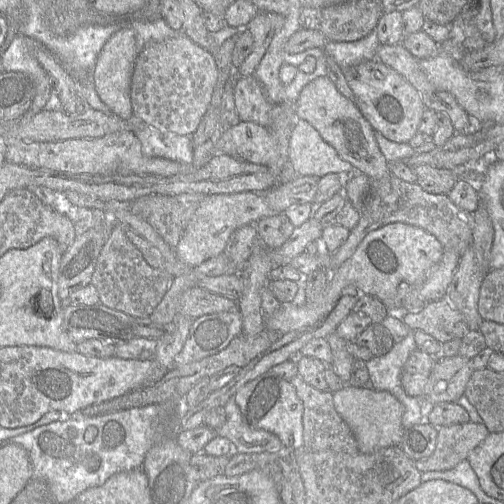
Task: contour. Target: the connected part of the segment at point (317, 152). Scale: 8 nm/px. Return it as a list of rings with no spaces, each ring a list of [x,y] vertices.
[[[300,118],[296,119],[291,130],[289,162],[298,176],[320,178],[328,173],[349,176],[357,172],[313,126]]]

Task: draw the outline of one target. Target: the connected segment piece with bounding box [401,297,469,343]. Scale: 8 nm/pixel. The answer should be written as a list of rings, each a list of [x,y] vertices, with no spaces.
[[[446,297],[429,302],[417,311],[404,312],[401,318],[411,331],[420,329],[440,343],[455,338],[461,339],[469,330],[464,315]]]

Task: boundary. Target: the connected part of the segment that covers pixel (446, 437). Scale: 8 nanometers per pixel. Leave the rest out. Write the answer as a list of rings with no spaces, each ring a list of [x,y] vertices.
[[[459,423],[438,428],[434,452],[414,462],[420,472],[453,469],[467,460],[471,451],[479,446],[490,434],[484,423]]]

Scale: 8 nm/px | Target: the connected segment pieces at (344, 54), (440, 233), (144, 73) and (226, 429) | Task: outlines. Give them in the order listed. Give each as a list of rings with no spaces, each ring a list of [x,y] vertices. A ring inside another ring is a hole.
[[[376,28],[365,37],[352,42],[328,41],[322,48],[342,69],[377,58],[380,43]]]
[[[393,174],[379,180],[372,180],[370,190],[362,203],[361,212],[380,224],[402,222],[420,227],[434,235],[444,250],[461,255],[473,240],[474,216],[454,204],[446,194],[432,194],[418,183],[406,182]]]
[[[186,35],[149,43],[134,63],[130,85],[132,115],[161,132],[191,136],[210,105],[217,79],[213,54]]]
[[[234,396],[223,408],[226,421],[214,431],[216,435],[232,442],[234,452],[261,453],[282,448],[282,442],[275,434],[262,429],[254,429],[245,422]]]

